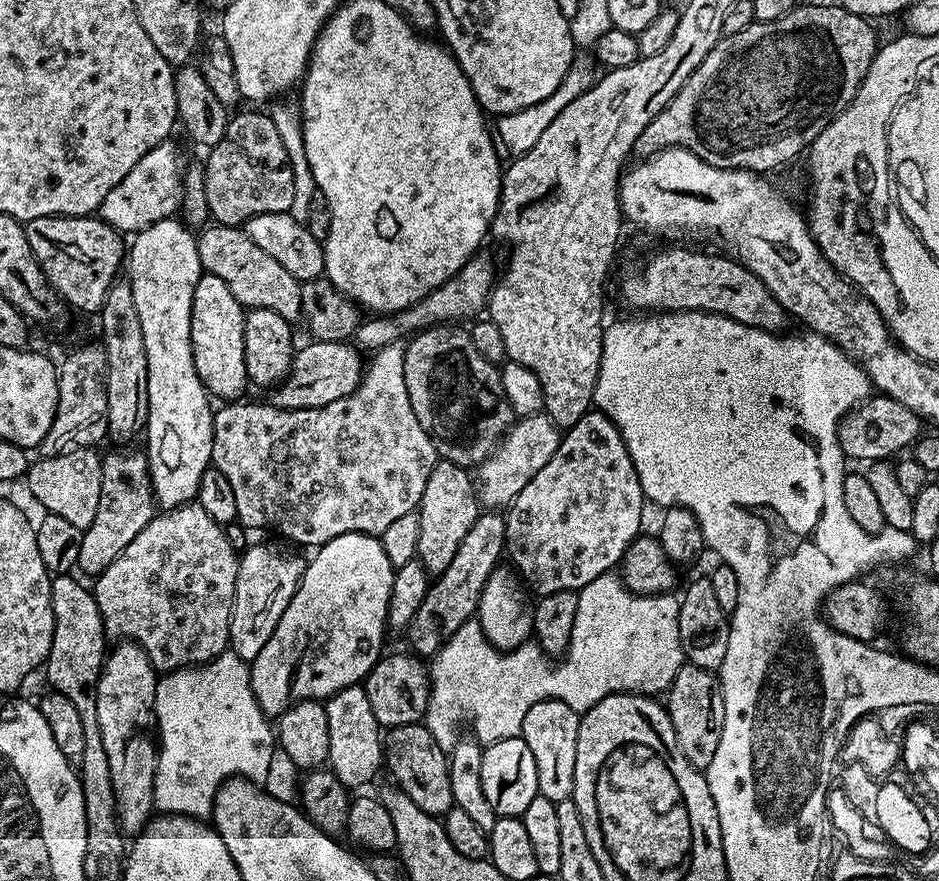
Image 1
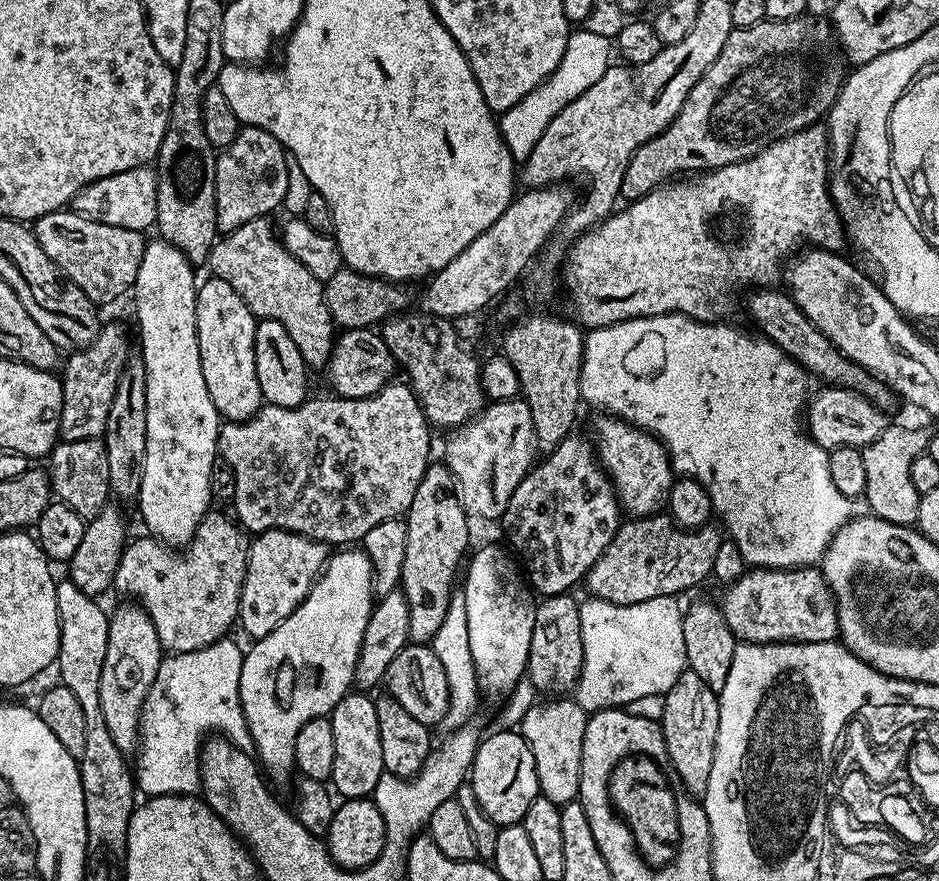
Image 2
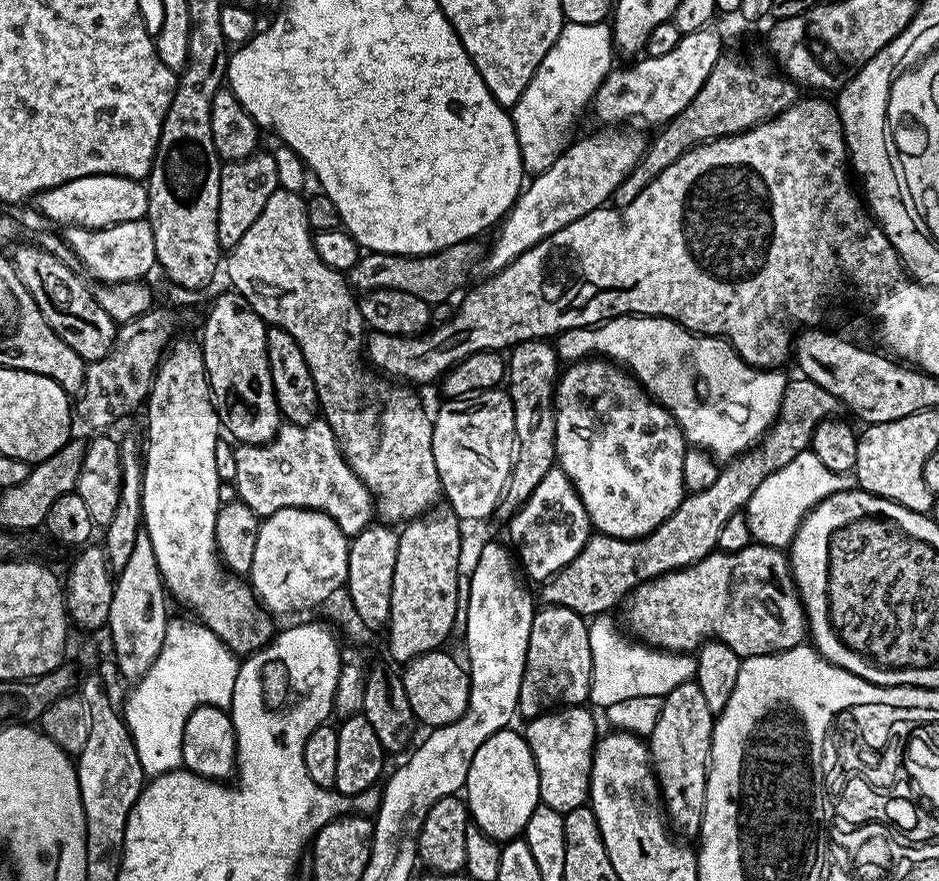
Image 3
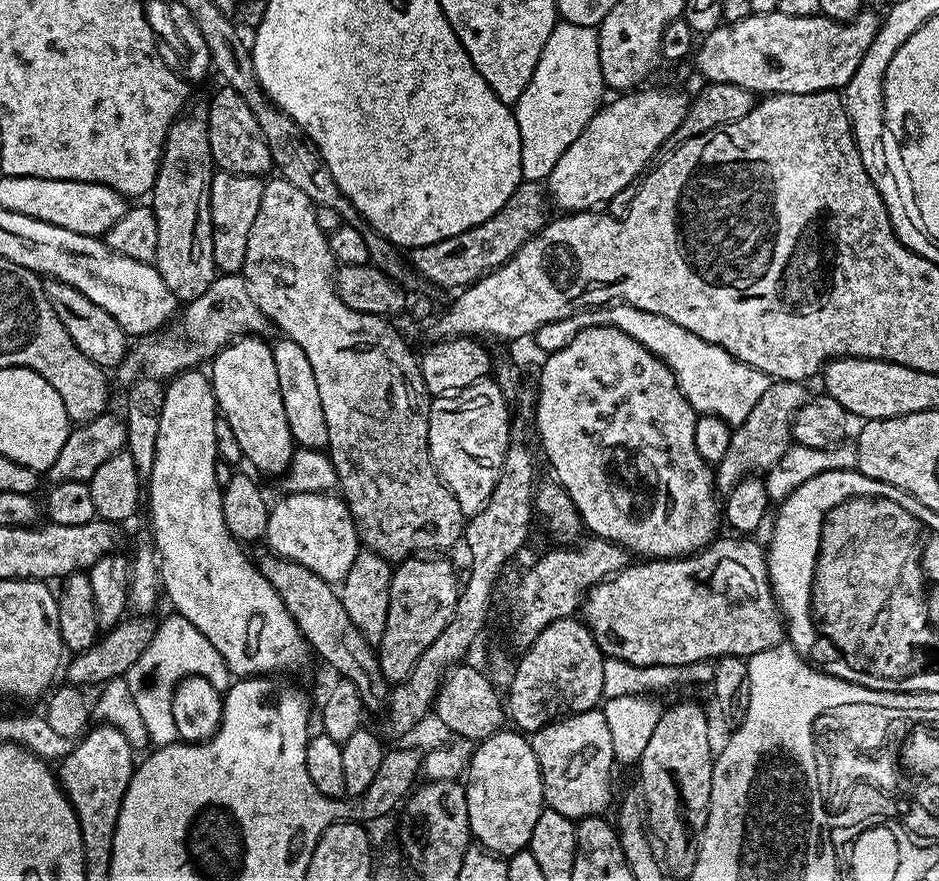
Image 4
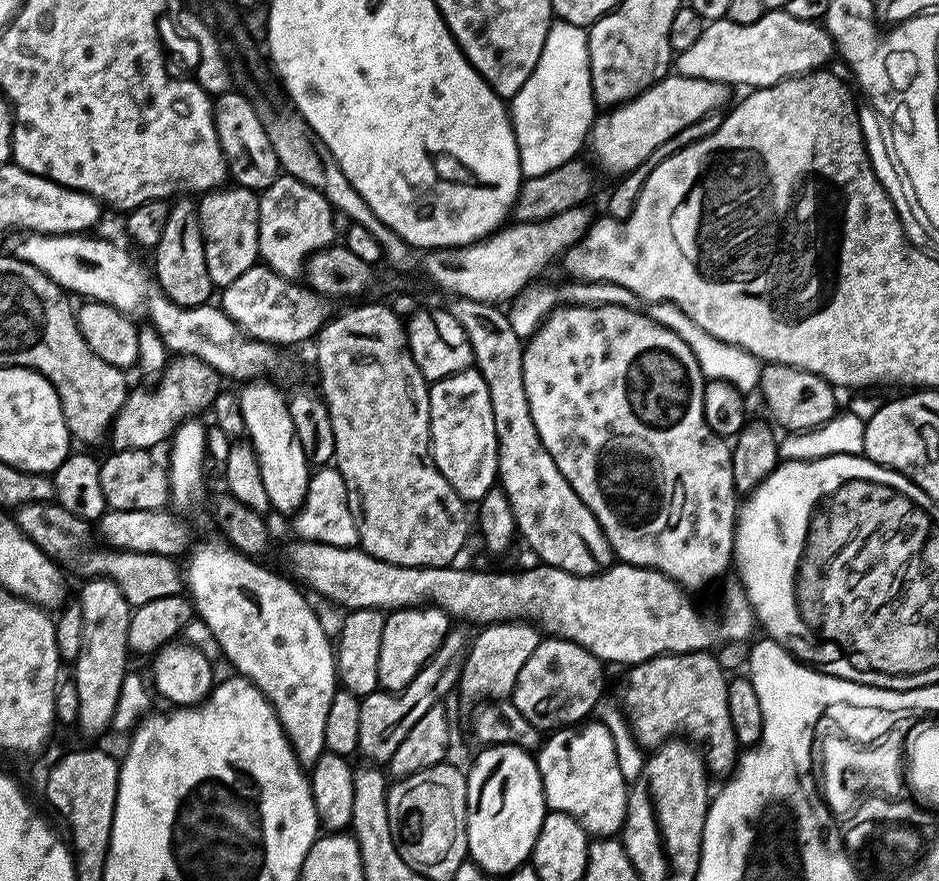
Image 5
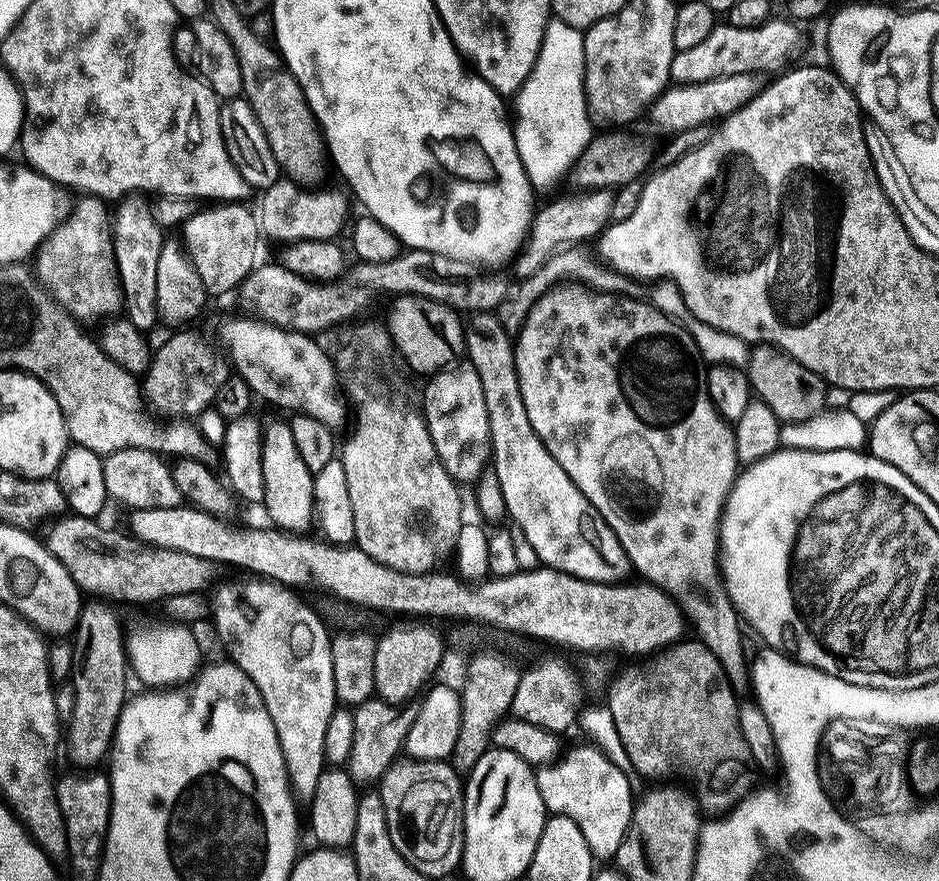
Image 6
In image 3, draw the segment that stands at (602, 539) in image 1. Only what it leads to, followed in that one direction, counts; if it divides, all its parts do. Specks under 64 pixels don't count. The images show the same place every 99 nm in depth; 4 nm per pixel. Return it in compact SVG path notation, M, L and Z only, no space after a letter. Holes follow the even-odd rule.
M554 467L522 507L507 521L508 536L512 539L511 551L523 575L529 581L543 582L554 574L558 574L586 546L589 536L593 535L592 519L586 514L586 506L582 506L582 498L570 478L561 468Z

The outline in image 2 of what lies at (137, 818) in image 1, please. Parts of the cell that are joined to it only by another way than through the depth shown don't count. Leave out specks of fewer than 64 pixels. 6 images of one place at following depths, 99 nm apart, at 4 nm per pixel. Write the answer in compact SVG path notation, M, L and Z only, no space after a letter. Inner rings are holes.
M128 602L125 608L111 613L108 625L110 638L106 642L106 662L102 662L102 682L98 682L98 698L102 698L102 718L106 718L106 726L118 746L125 754L132 754L140 747L140 715L146 702L146 694L150 694L150 686L158 674L158 666L162 659L162 649L158 630L154 630L154 622L145 614L139 603Z

